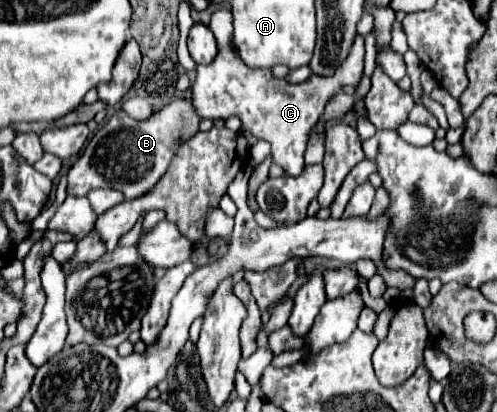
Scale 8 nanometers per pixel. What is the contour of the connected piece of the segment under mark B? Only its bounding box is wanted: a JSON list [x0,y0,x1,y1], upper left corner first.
[68,99,200,199]

